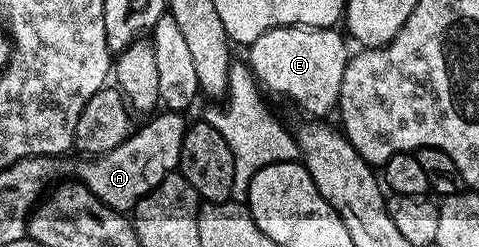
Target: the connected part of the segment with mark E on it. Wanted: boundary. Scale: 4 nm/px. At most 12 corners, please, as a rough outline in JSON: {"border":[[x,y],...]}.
{"border":[[275,27],[247,48],[269,96],[337,110],[350,50],[339,30]]}

